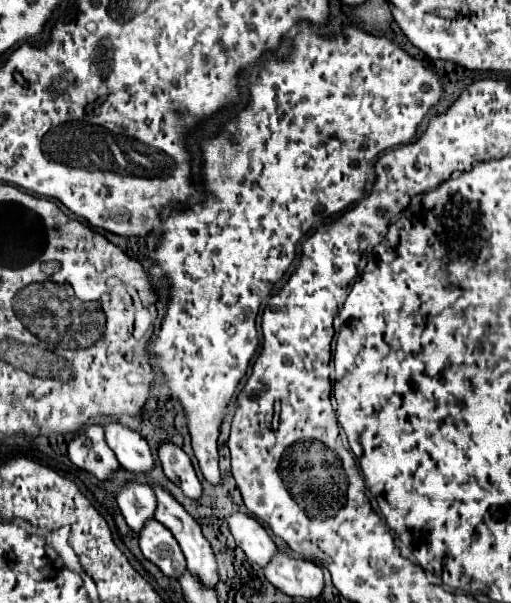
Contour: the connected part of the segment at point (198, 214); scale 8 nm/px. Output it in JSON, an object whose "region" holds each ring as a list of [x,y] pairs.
{"region":[[[350,26],[350,28],[342,30],[338,36],[332,36],[332,38],[310,34],[308,30],[300,30],[292,44],[294,44],[292,52],[290,52],[290,56],[286,60],[278,60],[278,62],[270,60],[262,68],[258,68],[258,72],[254,74],[254,82],[250,86],[250,96],[252,98],[250,98],[248,108],[240,110],[234,118],[230,118],[216,138],[210,138],[210,140],[202,142],[202,154],[204,154],[202,174],[204,174],[204,180],[206,180],[208,198],[202,204],[192,206],[188,210],[172,212],[170,218],[166,220],[166,228],[164,228],[164,234],[162,234],[162,238],[158,242],[158,248],[152,254],[154,262],[162,268],[162,272],[166,274],[166,278],[168,278],[168,282],[172,286],[170,288],[172,300],[168,302],[166,316],[164,316],[164,322],[162,322],[160,330],[156,330],[152,340],[150,340],[150,354],[156,360],[156,364],[162,368],[164,380],[166,380],[168,388],[172,390],[172,398],[176,398],[186,410],[194,454],[198,458],[198,464],[200,464],[200,470],[202,470],[204,478],[208,482],[212,482],[212,484],[220,484],[220,480],[222,480],[222,474],[220,474],[220,468],[218,468],[218,446],[216,446],[216,440],[218,440],[218,434],[220,434],[220,422],[226,416],[228,402],[232,400],[238,382],[246,374],[256,348],[260,347],[258,330],[256,330],[256,316],[258,316],[260,304],[264,302],[266,296],[272,296],[276,284],[282,280],[284,272],[292,264],[292,260],[296,256],[296,244],[300,242],[300,238],[312,226],[322,224],[326,218],[330,218],[334,214],[340,214],[350,204],[358,202],[364,196],[362,194],[364,184],[366,184],[366,178],[368,178],[378,154],[382,150],[412,142],[422,118],[428,114],[428,110],[442,96],[442,82],[428,66],[424,66],[420,60],[408,56],[398,44],[394,44],[394,42],[390,42],[386,38],[366,34],[366,32],[358,30],[358,28]]]}

